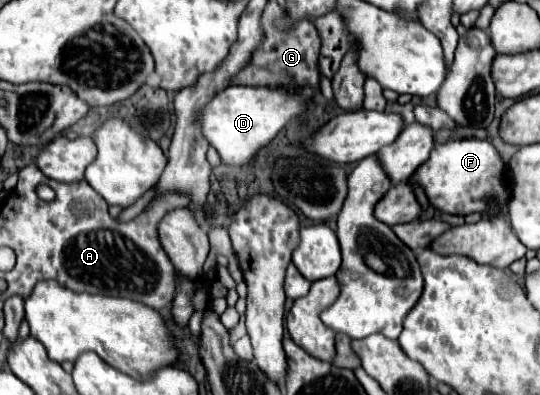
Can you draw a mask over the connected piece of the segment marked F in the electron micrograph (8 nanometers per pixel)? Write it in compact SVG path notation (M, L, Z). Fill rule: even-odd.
M449 140L437 144L427 162L423 162L411 176L411 182L417 182L429 202L447 212L467 216L471 212L487 212L487 200L495 198L501 206L509 198L509 182L505 178L505 162L499 158L495 148L487 140Z

